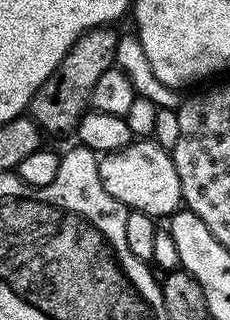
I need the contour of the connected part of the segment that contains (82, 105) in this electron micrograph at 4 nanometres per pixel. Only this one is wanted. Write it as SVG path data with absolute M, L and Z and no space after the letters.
M115 28L87 29L70 47L70 51L66 51L66 55L60 60L58 67L54 67L54 71L41 83L38 91L34 91L27 112L35 121L36 126L45 134L71 134L78 127L82 115L88 112L90 94L94 92L98 78L105 71L114 68L116 63L116 48L120 37L112 29Z

